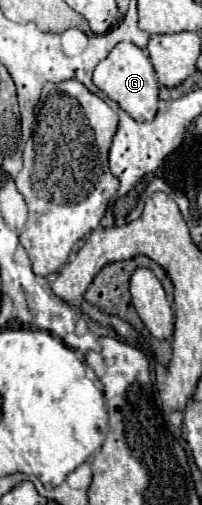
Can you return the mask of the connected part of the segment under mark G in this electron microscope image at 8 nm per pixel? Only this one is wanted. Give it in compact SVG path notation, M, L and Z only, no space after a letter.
M131 42L117 44L113 52L105 60L101 60L93 70L93 84L97 84L97 88L101 88L101 92L105 92L113 102L117 102L121 110L125 110L133 120L147 122L155 118L159 102L157 76L149 56L135 44Z

